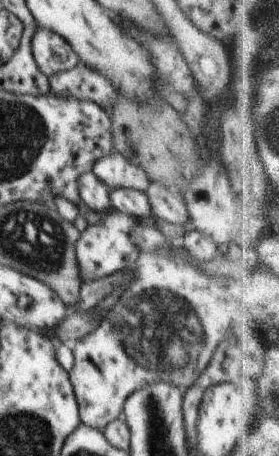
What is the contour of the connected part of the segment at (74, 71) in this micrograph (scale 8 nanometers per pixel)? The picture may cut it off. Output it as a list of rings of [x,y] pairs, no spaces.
[[[84,63],[52,75],[49,77],[49,82],[50,93],[78,101],[88,100],[97,103],[108,113],[117,102],[118,91],[114,90],[111,81]]]

